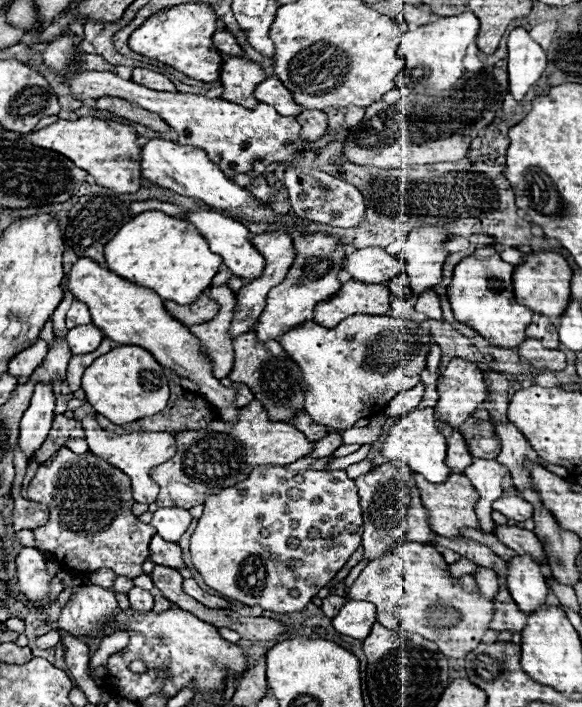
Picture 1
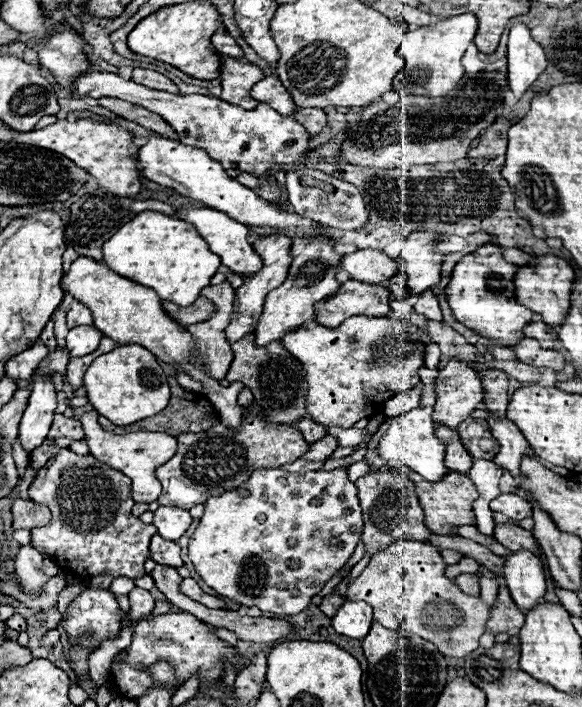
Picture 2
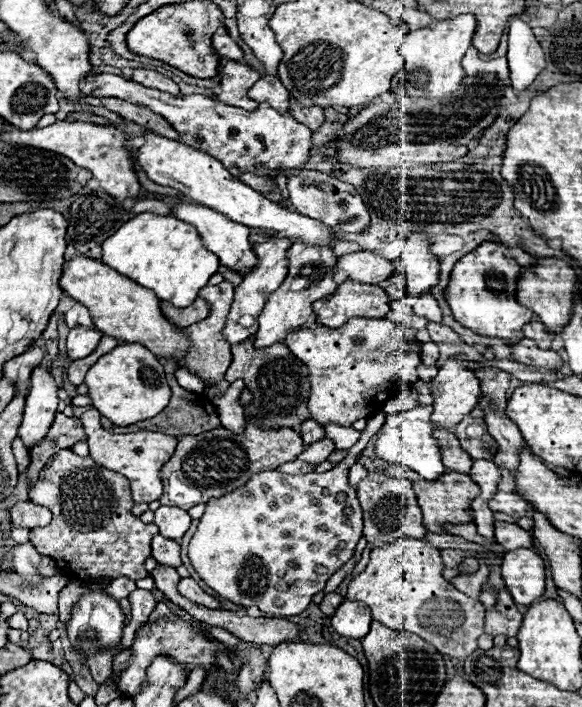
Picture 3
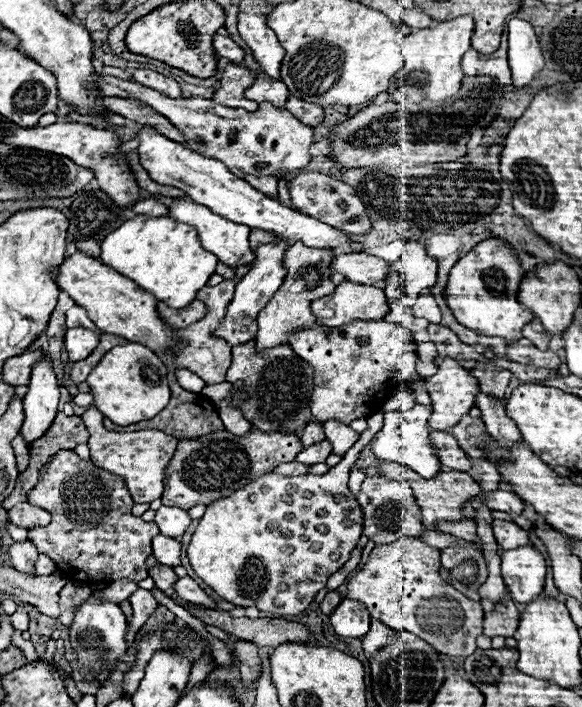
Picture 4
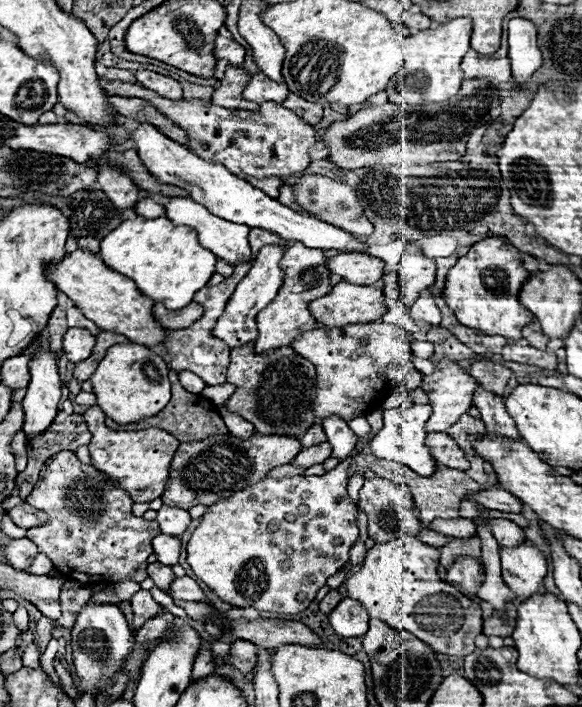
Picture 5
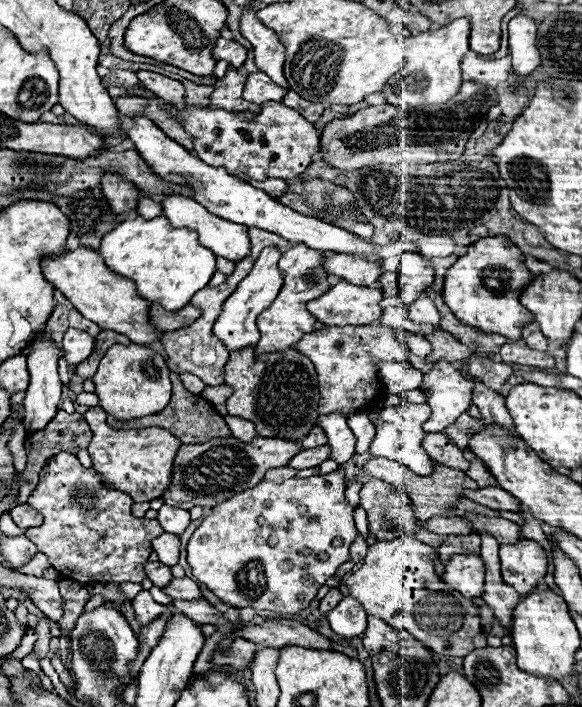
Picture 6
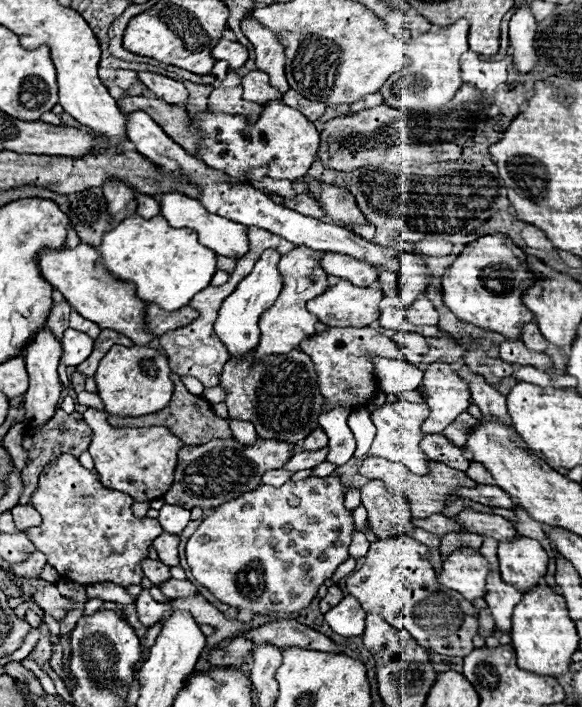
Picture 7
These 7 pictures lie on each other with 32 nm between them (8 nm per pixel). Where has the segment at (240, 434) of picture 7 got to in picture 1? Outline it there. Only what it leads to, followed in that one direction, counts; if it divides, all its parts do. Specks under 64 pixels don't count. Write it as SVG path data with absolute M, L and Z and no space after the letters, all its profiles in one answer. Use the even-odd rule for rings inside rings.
M78 258L78 262L72 264L72 270L66 276L66 288L74 294L76 300L90 308L92 322L104 332L106 338L122 346L136 344L146 348L162 366L168 366L178 376L186 376L200 384L200 394L218 408L222 422L234 424L238 420L240 408L234 406L236 388L224 388L212 376L212 364L208 364L208 358L204 352L200 352L196 336L188 332L188 326L180 324L164 310L162 298L154 290L136 286L88 258Z

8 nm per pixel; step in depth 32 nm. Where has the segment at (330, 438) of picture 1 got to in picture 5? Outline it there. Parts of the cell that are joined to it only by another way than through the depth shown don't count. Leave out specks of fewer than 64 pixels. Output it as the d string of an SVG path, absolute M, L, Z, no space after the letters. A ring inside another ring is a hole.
M324 442L324 444L320 444L320 446L304 448L304 450L292 460L292 464L294 464L294 466L300 466L300 468L310 468L310 466L322 464L326 458L330 458L330 452L332 452L332 448L330 448L328 442Z

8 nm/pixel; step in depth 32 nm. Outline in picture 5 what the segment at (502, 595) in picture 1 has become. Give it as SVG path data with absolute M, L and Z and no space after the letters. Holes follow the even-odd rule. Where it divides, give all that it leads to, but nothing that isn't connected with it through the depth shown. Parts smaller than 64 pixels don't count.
M508 606L508 612L506 612L506 622L500 618L500 616L492 616L490 620L484 622L484 634L486 636L512 636L514 632L514 624L516 624L516 606Z

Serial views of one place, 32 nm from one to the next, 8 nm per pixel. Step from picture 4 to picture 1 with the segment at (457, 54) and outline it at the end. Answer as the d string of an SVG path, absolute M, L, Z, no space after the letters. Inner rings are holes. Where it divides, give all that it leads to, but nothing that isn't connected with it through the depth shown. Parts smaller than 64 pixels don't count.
M464 12L450 18L438 18L432 24L406 30L402 34L398 52L406 60L404 84L408 86L408 90L426 96L440 96L444 90L454 88L454 84L464 74L462 58L466 54L468 44L476 40L476 34L478 34L478 18L472 12Z

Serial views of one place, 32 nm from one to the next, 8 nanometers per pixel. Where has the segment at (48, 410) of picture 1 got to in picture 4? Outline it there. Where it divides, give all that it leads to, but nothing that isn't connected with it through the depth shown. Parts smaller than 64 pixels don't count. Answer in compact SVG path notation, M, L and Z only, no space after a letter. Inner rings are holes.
M42 354L42 358L32 364L32 378L22 400L26 418L20 432L28 444L36 440L36 436L42 436L48 430L48 424L52 424L58 412L58 398L60 384L54 372L54 362Z

